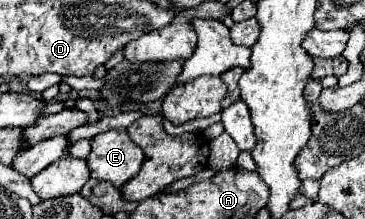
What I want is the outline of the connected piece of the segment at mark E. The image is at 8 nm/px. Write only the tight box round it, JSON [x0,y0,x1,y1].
[87,129,143,189]

